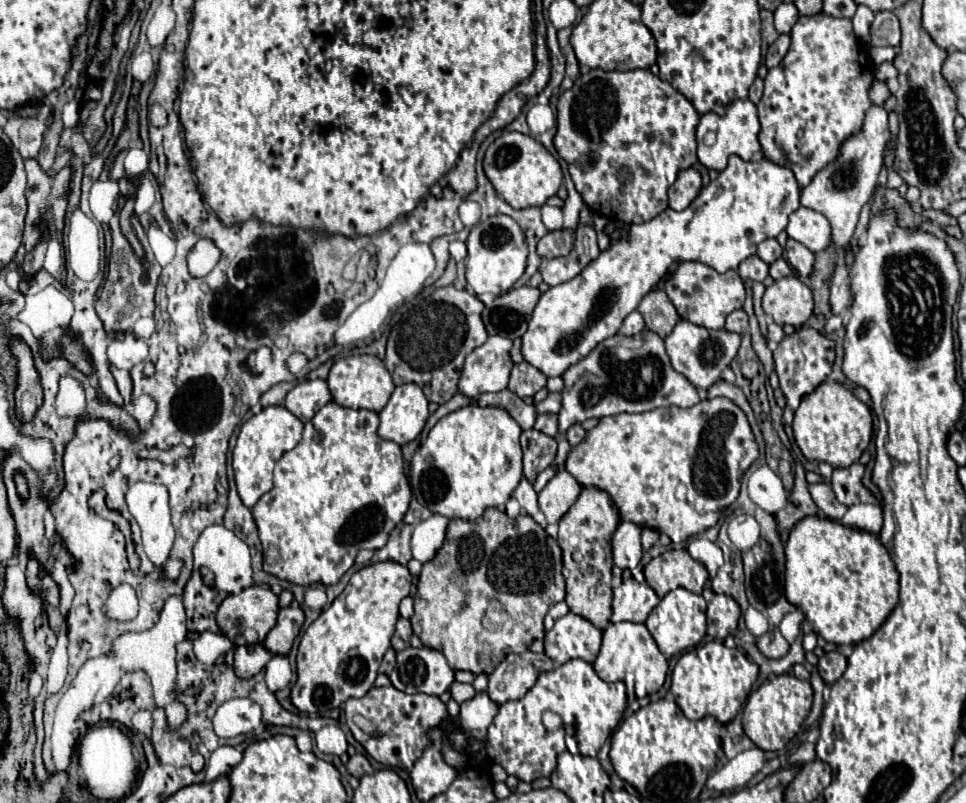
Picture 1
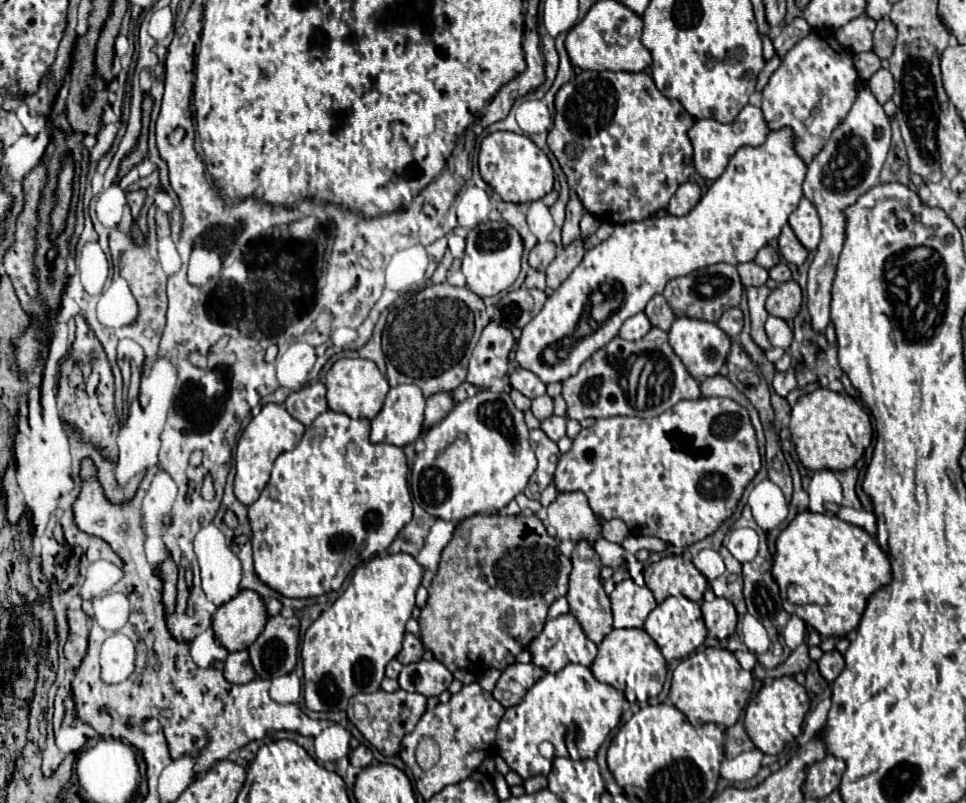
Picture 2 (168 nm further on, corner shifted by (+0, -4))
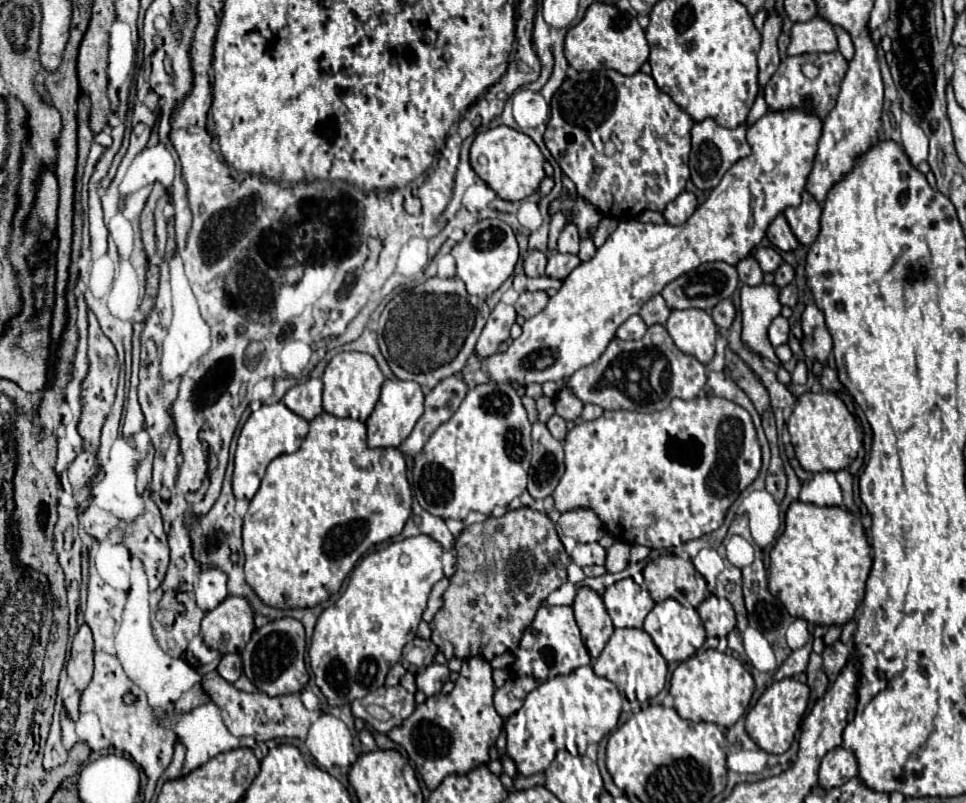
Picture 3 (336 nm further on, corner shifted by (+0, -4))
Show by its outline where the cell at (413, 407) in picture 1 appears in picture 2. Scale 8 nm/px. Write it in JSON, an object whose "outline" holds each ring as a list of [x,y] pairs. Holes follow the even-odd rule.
{"outline":[[[399,384],[387,392],[381,412],[371,420],[371,442],[407,446],[421,434],[425,398],[415,384]]]}

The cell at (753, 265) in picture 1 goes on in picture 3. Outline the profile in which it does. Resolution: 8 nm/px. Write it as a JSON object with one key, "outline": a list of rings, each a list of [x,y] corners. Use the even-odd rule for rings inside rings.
{"outline":[[[747,256],[743,258],[739,264],[737,264],[737,272],[739,272],[739,280],[741,284],[749,284],[749,286],[757,286],[763,282],[763,272],[757,264],[757,260],[753,256]]]}

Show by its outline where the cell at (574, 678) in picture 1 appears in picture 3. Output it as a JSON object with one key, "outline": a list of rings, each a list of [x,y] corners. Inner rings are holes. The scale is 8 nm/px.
{"outline":[[[581,666],[567,676],[555,676],[551,680],[541,682],[533,692],[525,696],[523,706],[504,722],[506,754],[515,762],[519,774],[523,776],[545,772],[545,768],[549,768],[549,764],[553,762],[555,754],[559,750],[566,750],[567,740],[573,739],[576,742],[577,737],[578,755],[585,754],[589,744],[599,744],[601,738],[618,725],[619,714],[621,714],[621,694],[615,688],[615,684],[595,676],[591,666]]]}

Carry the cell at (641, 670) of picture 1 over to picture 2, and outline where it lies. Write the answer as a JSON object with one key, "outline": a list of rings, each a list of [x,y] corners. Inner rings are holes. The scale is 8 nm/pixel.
{"outline":[[[631,628],[631,630],[613,630],[609,636],[605,636],[605,640],[599,644],[597,658],[591,664],[591,672],[599,682],[611,684],[613,688],[623,692],[629,702],[647,704],[649,698],[653,698],[661,692],[668,667],[663,654],[659,652],[657,644],[653,642],[653,638],[645,630]]]}

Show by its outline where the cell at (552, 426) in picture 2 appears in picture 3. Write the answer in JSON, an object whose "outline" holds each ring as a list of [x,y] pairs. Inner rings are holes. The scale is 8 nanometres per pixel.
{"outline":[[[553,414],[553,416],[549,418],[549,422],[547,422],[547,428],[549,428],[549,432],[551,432],[559,442],[565,440],[565,436],[567,436],[567,422],[565,422],[561,416]]]}

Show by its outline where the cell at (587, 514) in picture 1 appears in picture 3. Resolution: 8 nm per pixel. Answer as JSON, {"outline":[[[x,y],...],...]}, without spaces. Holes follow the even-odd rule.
{"outline":[[[581,586],[577,588],[573,610],[587,650],[591,658],[597,658],[615,630],[605,610],[605,604],[597,592],[593,592],[587,586]]]}

